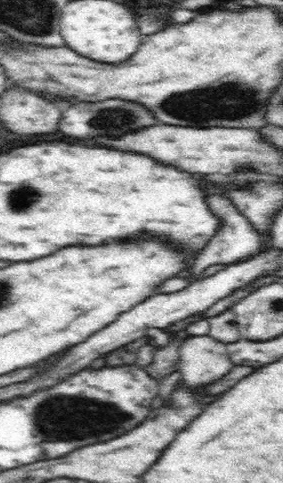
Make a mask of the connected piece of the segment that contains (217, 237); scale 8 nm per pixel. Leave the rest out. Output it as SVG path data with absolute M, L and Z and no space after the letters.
M202 182L200 184L200 190L204 192L204 202L210 210L212 216L216 216L220 220L220 226L216 230L214 236L210 236L210 240L206 242L206 248L202 248L200 256L196 256L196 262L192 264L192 268L189 268L189 275L187 277L174 277L162 282L160 286L160 292L178 292L186 288L193 281L201 279L204 276L204 272L211 264L224 263L230 264L232 262L238 262L239 260L248 258L252 254L258 253L258 250L262 248L262 234L258 232L258 229L254 228L254 224L232 204L232 200L226 196L226 190L222 184L214 184L214 182Z

